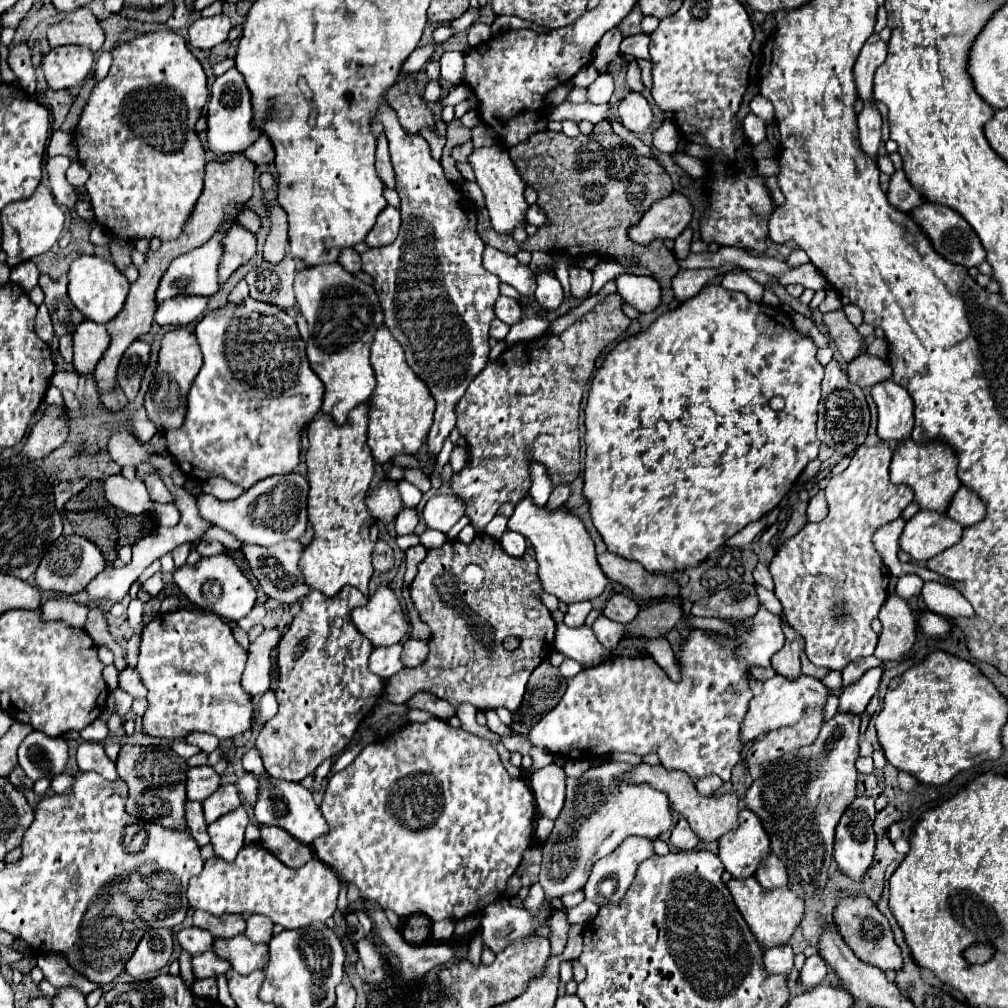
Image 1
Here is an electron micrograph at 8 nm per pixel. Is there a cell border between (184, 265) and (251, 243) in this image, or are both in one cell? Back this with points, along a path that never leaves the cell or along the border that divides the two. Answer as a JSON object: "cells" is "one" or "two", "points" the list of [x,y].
{"cells":"two","points":[[222,283],[219,278],[219,266],[222,264],[223,254],[225,253],[223,240],[239,223]]}

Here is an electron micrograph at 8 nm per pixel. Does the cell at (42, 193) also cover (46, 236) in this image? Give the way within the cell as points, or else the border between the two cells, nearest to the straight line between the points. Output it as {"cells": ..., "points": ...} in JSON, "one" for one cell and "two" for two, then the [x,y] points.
{"cells":"one","points":[[43,215]]}

